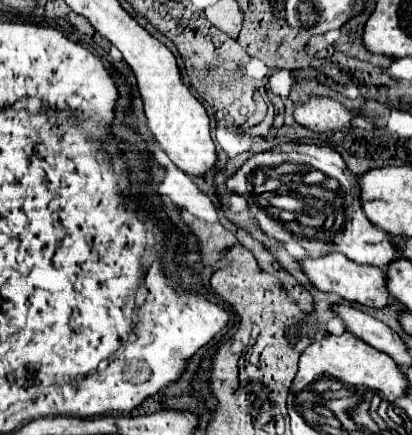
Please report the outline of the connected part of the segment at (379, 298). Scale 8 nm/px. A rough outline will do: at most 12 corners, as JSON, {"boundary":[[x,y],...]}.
{"boundary":[[343,254],[305,258],[317,290],[357,304],[391,302],[385,270]]}

